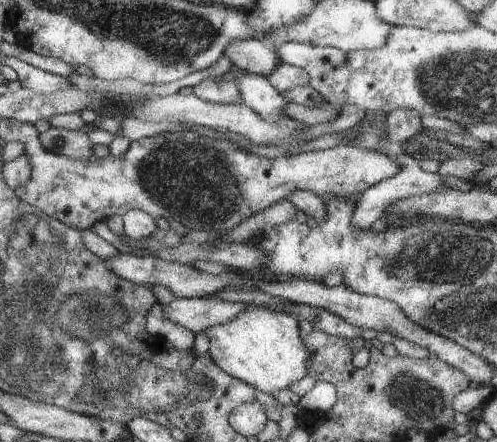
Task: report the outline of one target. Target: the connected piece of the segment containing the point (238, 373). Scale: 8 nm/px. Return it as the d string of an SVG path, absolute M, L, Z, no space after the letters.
M243 308L233 319L201 331L208 341L206 354L224 374L273 395L306 374L308 353L300 344L297 321L279 310Z

